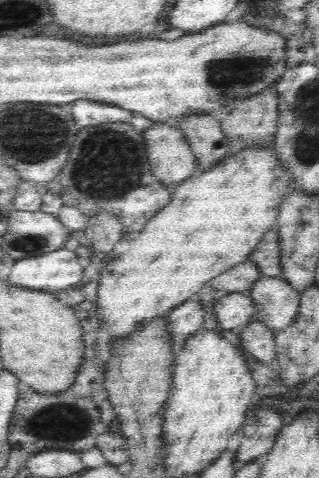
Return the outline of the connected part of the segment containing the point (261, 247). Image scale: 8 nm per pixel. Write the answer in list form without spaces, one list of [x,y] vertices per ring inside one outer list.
[[[275,230],[265,233],[256,248],[249,254],[248,259],[257,266],[260,275],[265,277],[281,276],[279,233]]]

